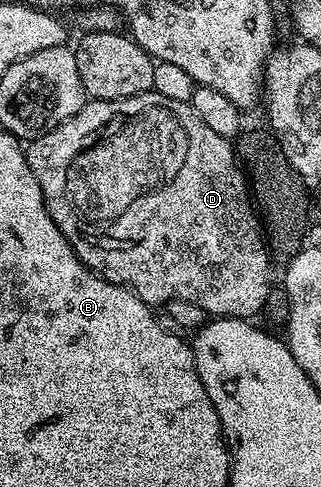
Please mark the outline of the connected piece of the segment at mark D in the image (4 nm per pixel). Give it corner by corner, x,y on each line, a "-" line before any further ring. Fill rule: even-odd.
153,90
119,100
87,99
83,108
76,114
72,114
72,118
48,130
48,134
29,141
24,151
32,174
36,174
36,182
40,182
46,209
54,217
54,223
66,236
68,243
74,247
74,252
80,258
80,262
84,262
98,276
102,276
113,284
129,288
143,302
151,306
165,306
171,300
196,302
196,306
200,306
214,318
235,320
254,318
254,315
265,306
266,299
270,296
270,259
272,256
268,251
267,241
264,239
264,229
249,208
247,196
243,192
242,180
235,171
235,145
229,140
220,138
216,130
204,126
200,114
196,114
196,110
189,103
164,98
164,94
156,94

